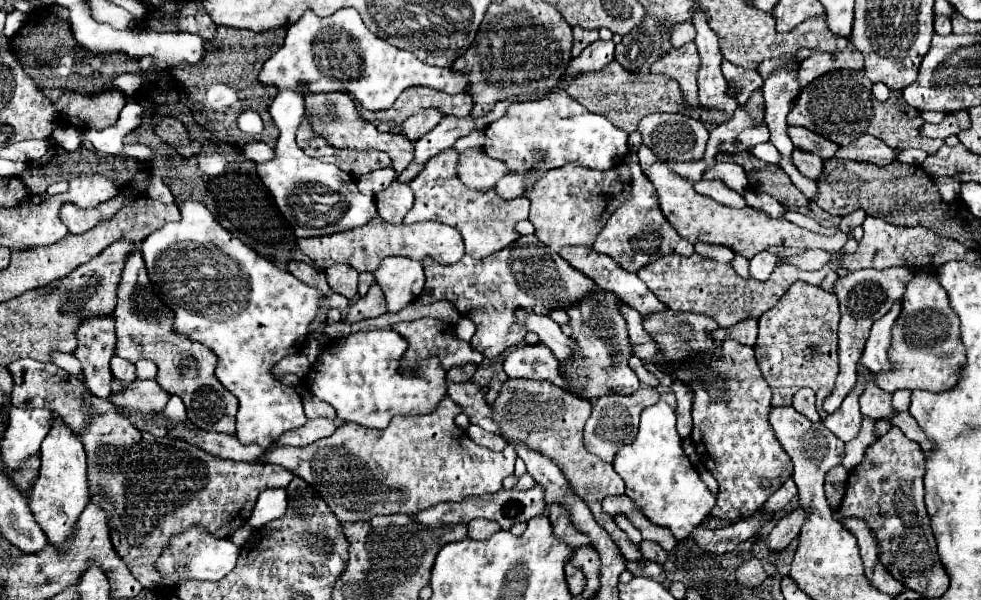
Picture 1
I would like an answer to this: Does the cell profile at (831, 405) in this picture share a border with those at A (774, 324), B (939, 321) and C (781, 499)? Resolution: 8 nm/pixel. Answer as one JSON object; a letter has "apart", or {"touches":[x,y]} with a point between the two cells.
{"A":{"touches":[837,352]},"B":{"touches":[906,286]},"C":"apart"}

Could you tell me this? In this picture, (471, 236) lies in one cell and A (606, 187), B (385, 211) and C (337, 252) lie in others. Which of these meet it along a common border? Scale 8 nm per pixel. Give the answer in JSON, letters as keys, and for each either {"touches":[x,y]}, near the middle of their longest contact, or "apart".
{"A":{"touches":[529,205]},"B":{"touches":[413,201]},"C":{"touches":[444,224]}}

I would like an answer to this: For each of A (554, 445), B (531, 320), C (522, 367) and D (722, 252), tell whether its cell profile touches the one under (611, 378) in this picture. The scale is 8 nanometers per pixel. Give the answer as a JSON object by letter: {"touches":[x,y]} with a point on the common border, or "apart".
{"A":{"touches":[576,395]},"B":{"touches":[572,351]},"C":{"touches":[561,375]},"D":"apart"}

